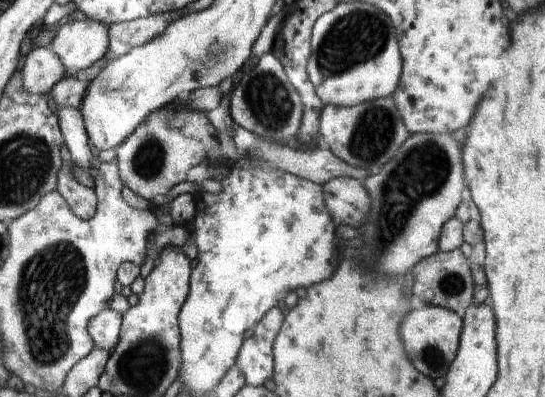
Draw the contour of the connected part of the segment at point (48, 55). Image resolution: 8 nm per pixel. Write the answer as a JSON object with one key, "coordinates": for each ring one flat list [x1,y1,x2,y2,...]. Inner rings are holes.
{"coordinates":[[37,47,24,59,21,76,25,90,48,95,54,85,65,76,65,69,50,47]]}

